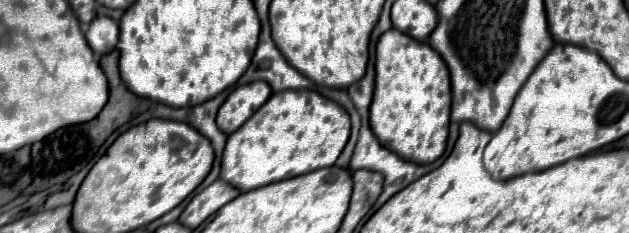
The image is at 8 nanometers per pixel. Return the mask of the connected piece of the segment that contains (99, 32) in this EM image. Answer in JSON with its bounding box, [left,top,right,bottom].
[86,17,118,57]

